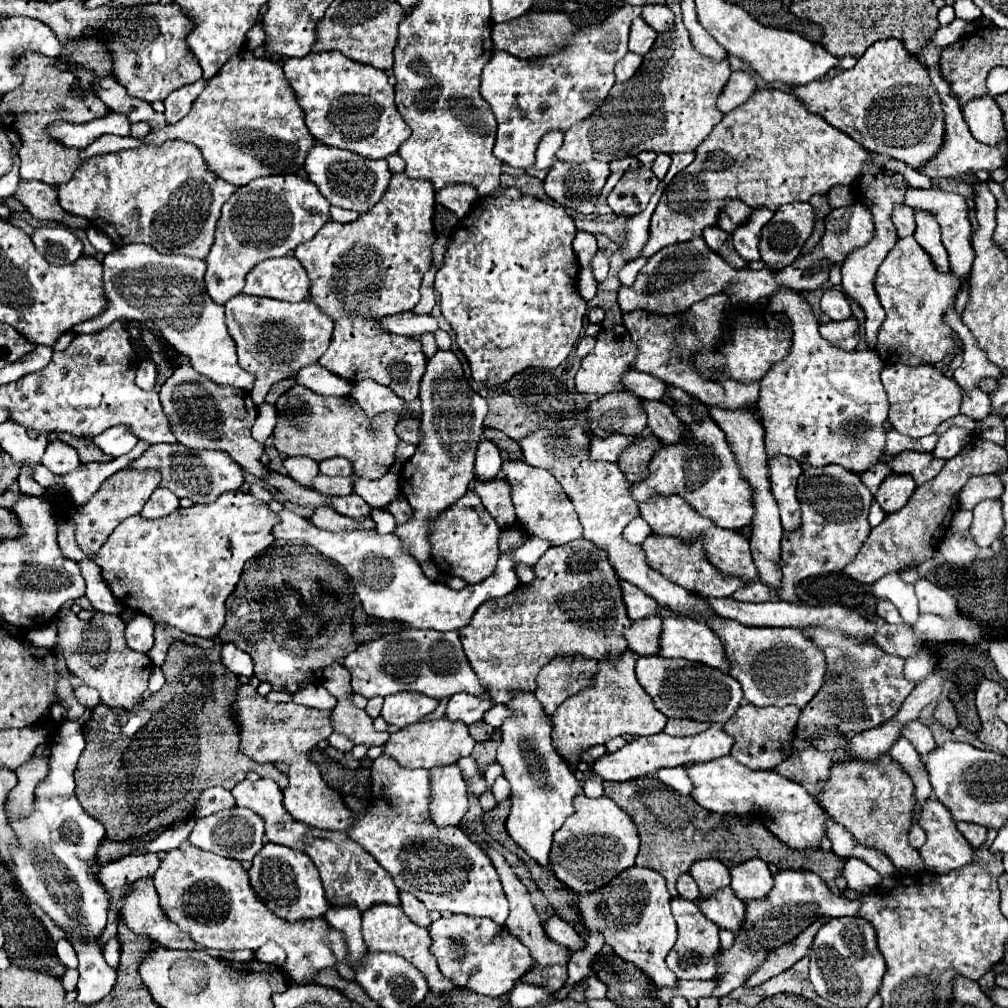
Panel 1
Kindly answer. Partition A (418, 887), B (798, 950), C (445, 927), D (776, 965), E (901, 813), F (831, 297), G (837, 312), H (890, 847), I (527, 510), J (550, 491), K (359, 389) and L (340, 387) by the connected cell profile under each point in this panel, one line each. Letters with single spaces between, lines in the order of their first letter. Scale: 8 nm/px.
A
B D
C
E H
F G
I J
K
L

